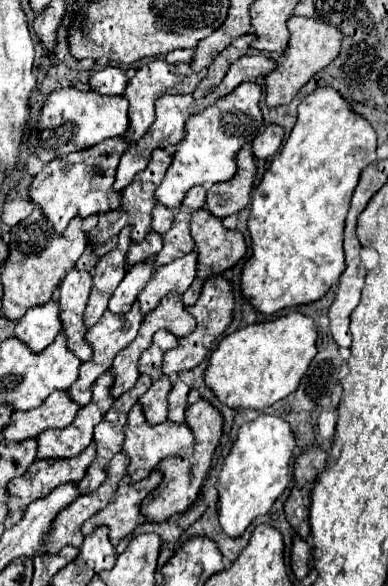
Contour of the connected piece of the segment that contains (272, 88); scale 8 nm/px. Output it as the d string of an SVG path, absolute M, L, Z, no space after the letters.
M293 16L289 20L289 30L291 30L291 40L289 40L289 50L287 58L279 60L279 68L271 72L265 78L265 102L267 106L279 106L279 104L289 104L297 92L311 80L313 74L329 66L341 52L343 44L343 34L335 26L315 20L315 18L299 18Z

